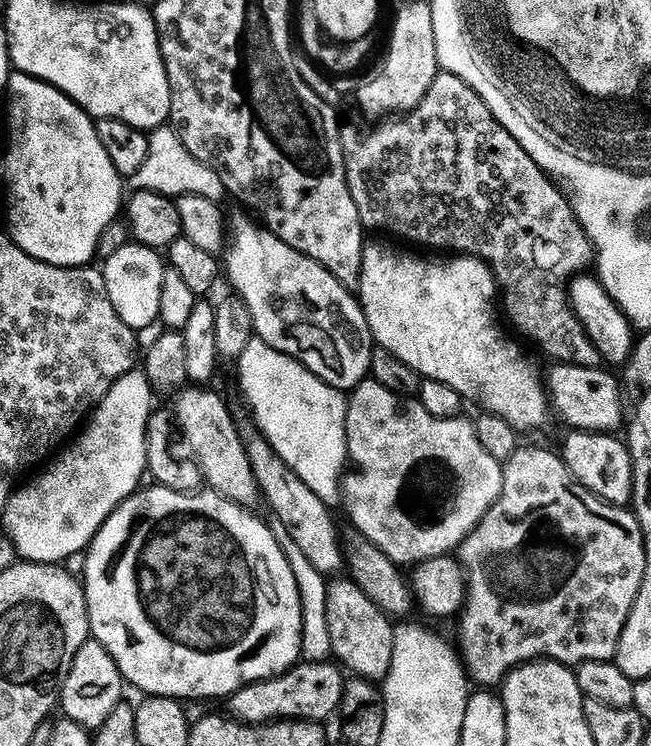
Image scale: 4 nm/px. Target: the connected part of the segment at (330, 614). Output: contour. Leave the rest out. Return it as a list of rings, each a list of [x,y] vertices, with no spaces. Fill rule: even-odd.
[[[342,576],[329,583],[327,590],[327,626],[329,627],[332,656],[345,669],[350,668],[355,677],[370,680],[375,684],[381,683],[388,676],[390,663],[393,661],[395,625],[391,617],[385,615],[376,603],[370,601],[370,598],[353,579]]]

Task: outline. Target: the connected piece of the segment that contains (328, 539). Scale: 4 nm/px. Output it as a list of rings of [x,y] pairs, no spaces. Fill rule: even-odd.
[[[253,435],[253,440],[247,441],[250,466],[254,470],[254,478],[258,482],[261,493],[272,503],[278,519],[284,523],[288,531],[288,540],[298,546],[302,554],[306,554],[307,560],[319,573],[326,578],[343,573],[346,568],[346,557],[342,549],[342,535],[336,529],[336,520],[332,517],[333,509],[298,474],[278,458],[278,454],[268,445],[263,436]]]

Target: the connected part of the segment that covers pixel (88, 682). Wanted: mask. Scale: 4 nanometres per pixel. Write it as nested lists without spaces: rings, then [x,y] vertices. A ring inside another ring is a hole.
[[[89,638],[78,650],[74,662],[70,666],[70,674],[64,687],[60,689],[59,707],[63,715],[89,730],[102,727],[110,714],[125,699],[126,681],[112,655],[97,640]]]

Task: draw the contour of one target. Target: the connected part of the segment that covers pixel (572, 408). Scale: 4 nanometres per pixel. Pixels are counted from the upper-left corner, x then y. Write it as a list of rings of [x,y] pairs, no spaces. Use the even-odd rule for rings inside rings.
[[[553,363],[553,367],[546,372],[546,391],[550,397],[551,407],[555,415],[560,416],[569,425],[569,429],[577,432],[606,432],[609,434],[617,431],[616,427],[623,425],[626,420],[626,397],[622,391],[619,379],[611,376],[607,367],[584,368],[582,365]]]

